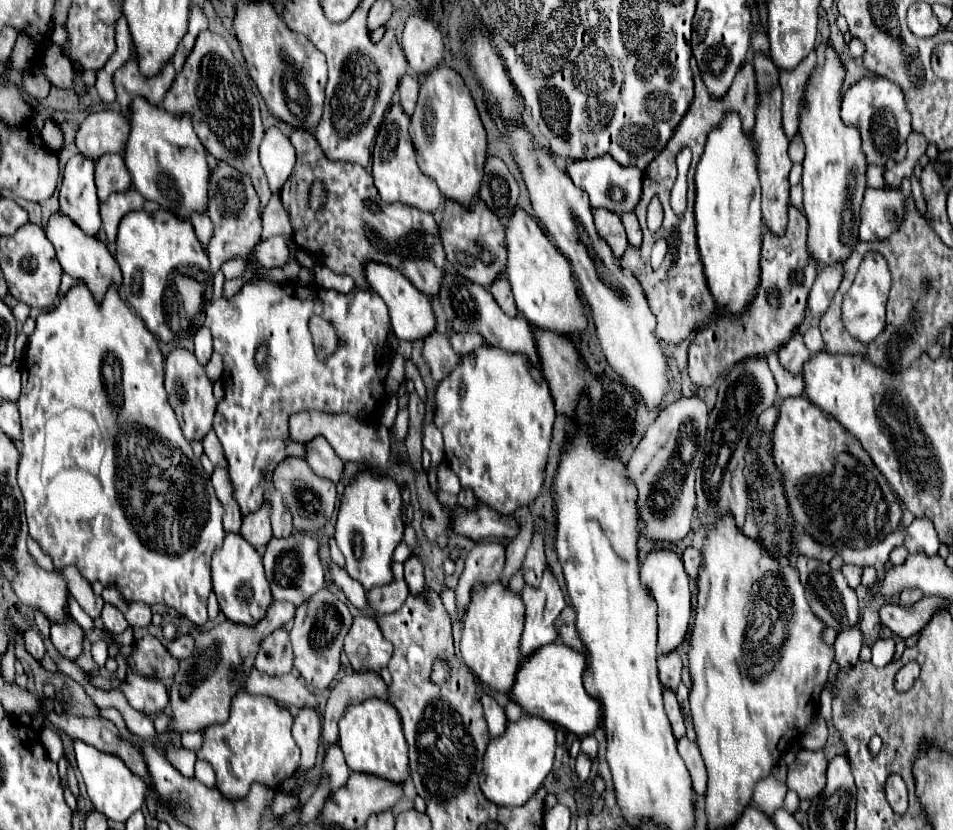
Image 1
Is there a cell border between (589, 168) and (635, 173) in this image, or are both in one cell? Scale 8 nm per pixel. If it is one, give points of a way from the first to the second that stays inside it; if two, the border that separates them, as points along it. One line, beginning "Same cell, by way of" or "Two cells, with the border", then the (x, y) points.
Same cell, by way of (614, 172), (634, 174)

